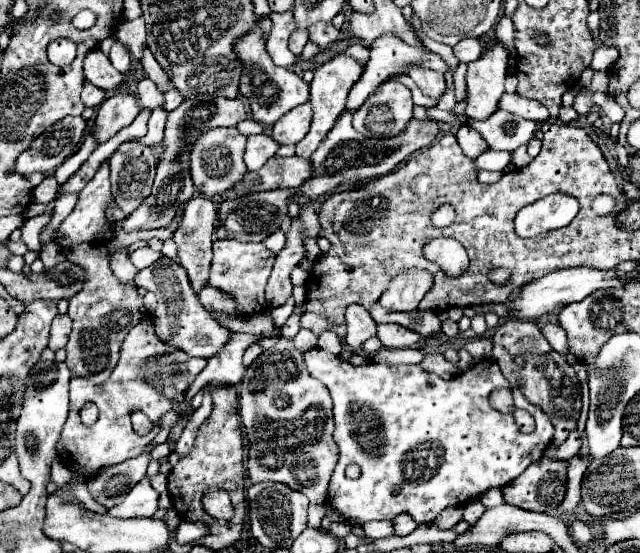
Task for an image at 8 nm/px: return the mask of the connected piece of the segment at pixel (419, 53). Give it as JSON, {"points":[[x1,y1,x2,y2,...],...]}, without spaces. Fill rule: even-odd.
{"points":[[386,34,386,36,380,36,376,38,376,42,372,42,370,46,370,60,368,60,368,66,362,74,362,78,352,86,350,94,348,94,348,106,346,110,358,110,366,98,384,82,388,80,390,76,398,76,398,74,408,74,408,66,414,66,414,64,420,64,420,66,426,66,426,68,432,68,432,70,438,70,438,72,444,72,444,74,452,74,452,70,444,64,444,60,436,54,432,54,430,50,426,48,416,48,416,46,408,46,406,42,402,42,400,38,396,38,394,34]]}

